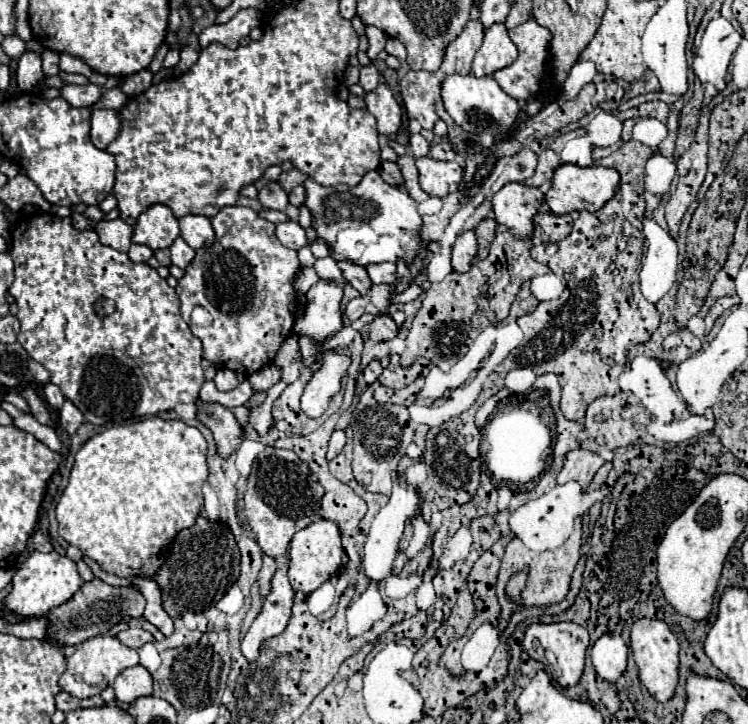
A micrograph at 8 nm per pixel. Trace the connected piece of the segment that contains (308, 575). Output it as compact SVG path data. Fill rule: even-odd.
M317 519L313 521L307 529L301 529L293 535L289 543L289 571L287 577L291 581L291 587L295 591L301 591L305 595L313 593L319 585L329 581L339 569L343 569L347 563L345 549L341 545L341 535L339 529L333 521L327 519Z

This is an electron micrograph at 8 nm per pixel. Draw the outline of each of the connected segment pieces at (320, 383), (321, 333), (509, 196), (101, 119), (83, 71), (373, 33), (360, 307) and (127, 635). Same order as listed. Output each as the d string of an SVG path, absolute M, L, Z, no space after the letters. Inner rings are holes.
M323 351L319 363L321 367L313 373L301 395L301 411L311 419L321 417L331 399L341 391L341 379L349 369L351 359L335 351Z
M319 281L305 293L305 297L305 315L295 323L295 333L307 335L313 343L323 345L343 327L343 315L339 309L343 289L337 283Z
M507 183L493 197L497 223L505 225L515 239L533 237L533 217L543 205L543 193L525 183Z
M93 109L91 113L91 141L97 149L107 149L107 145L119 133L119 117L113 109Z
M67 53L61 55L59 67L61 67L63 71L67 71L67 73L79 73L79 75L85 75L85 77L91 77L91 73L93 73L87 63L83 63L81 59L75 59L73 55L67 55Z
M365 25L365 35L369 39L369 51L367 55L375 61L377 59L377 53L385 47L387 43L387 35L379 29L379 27L373 27L373 25Z
M355 297L355 299L351 299L351 301L347 303L347 307L345 307L347 317L349 317L351 321L357 321L357 319L365 313L365 305L367 305L367 299L365 299L365 297Z
M131 625L127 631L121 631L119 635L117 635L117 639L123 643L123 645L127 645L127 647L133 647L133 649L139 649L139 647L143 647L145 643L149 643L149 641L155 641L153 639L153 635L149 633L149 631L145 631L141 625Z

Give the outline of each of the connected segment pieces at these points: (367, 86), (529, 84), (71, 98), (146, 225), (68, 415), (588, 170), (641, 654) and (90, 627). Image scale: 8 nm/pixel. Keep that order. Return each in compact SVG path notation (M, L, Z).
M375 65L369 67L361 67L359 69L359 85L369 93L379 85L379 71L375 69Z
M533 17L527 19L525 23L521 23L519 27L509 31L511 41L517 45L519 49L519 57L515 63L511 63L509 67L493 73L493 79L497 79L499 87L511 95L517 101L533 101L539 95L549 95L549 99L553 101L559 95L559 87L557 81L553 79L551 73L551 53L549 53L549 41L551 41L551 31L547 27L541 27Z
M63 85L61 97L73 107L91 107L99 101L101 89L97 85Z
M151 205L145 213L139 215L133 231L133 243L147 245L149 249L171 247L179 237L179 223L173 217L171 209L165 205Z
M65 401L63 407L61 407L61 411L59 411L59 425L61 425L69 435L73 435L83 421L85 421L83 413L79 413L79 409L77 409L71 401Z
M561 165L555 171L553 187L545 195L545 203L551 207L551 213L565 215L571 211L599 211L617 191L619 187L619 173L613 167L579 167L579 165Z
M639 619L631 629L631 651L637 663L641 685L653 695L655 701L669 701L679 681L679 643L667 623L659 619Z
M99 579L83 583L81 589L63 605L55 607L47 619L51 621L51 629L47 639L57 639L61 645L79 645L95 635L103 635L111 625L119 623L123 615L139 619L145 609L145 599L137 587L111 587Z

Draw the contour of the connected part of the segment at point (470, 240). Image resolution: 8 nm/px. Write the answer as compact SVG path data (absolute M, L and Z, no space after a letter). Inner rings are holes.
M465 231L457 237L451 251L451 265L457 273L467 273L477 255L477 239L473 231Z

